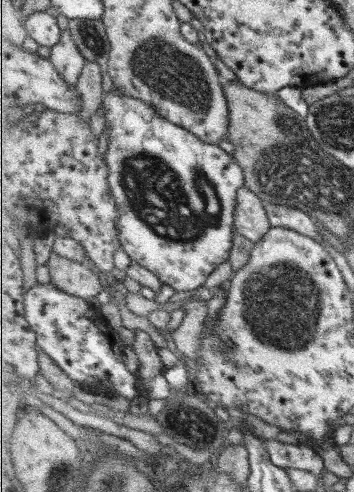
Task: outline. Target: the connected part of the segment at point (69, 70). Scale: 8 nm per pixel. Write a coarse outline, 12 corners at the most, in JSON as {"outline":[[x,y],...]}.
{"outline":[[69,29],[48,60],[77,87],[87,61]]}

